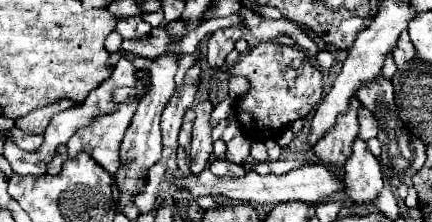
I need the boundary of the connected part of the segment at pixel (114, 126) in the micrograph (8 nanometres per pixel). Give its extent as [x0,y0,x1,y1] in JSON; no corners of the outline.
[67,89,137,175]

